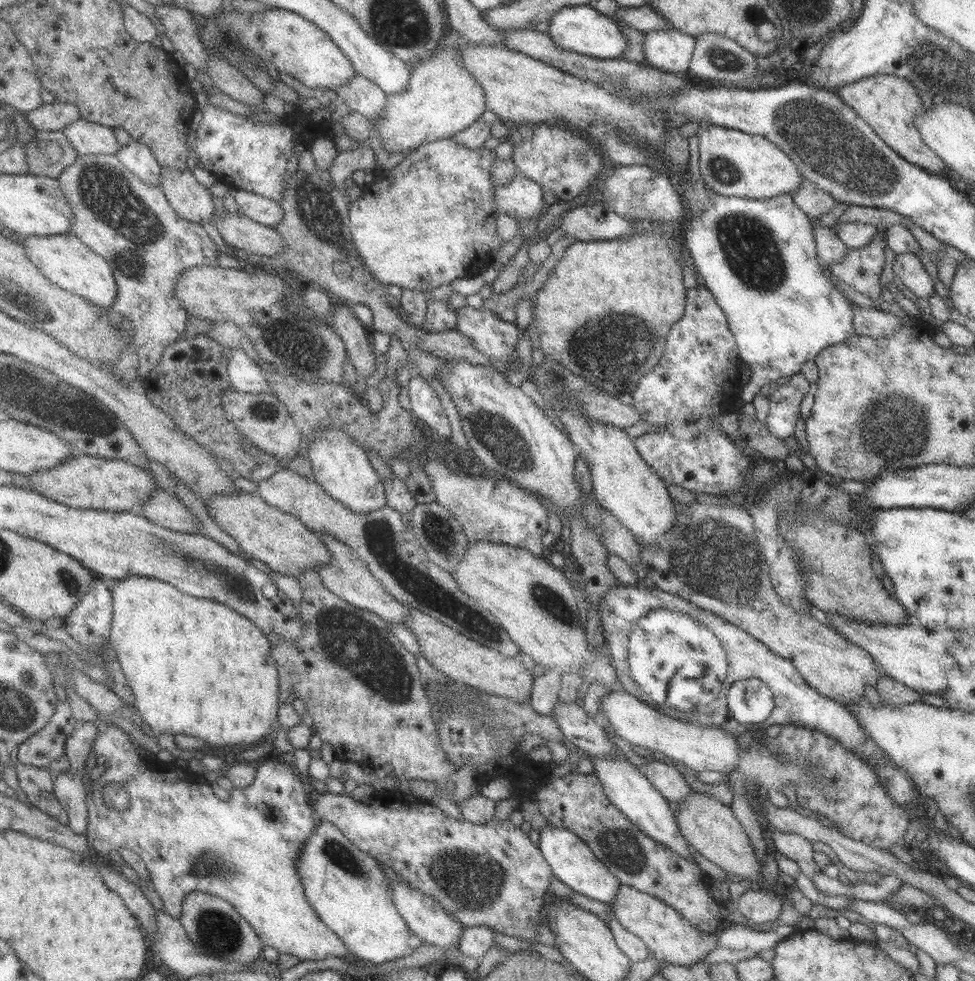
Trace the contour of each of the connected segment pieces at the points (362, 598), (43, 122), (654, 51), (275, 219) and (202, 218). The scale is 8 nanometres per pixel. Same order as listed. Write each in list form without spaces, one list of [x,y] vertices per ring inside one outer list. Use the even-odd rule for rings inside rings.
[[[320,533],[318,535],[331,554],[330,564],[314,569],[322,577],[326,588],[329,588],[336,596],[342,597],[346,602],[362,608],[362,610],[376,613],[386,622],[405,624],[405,618],[409,615],[409,607],[396,600],[389,592],[386,592],[379,580],[372,576],[372,573],[366,568],[366,564],[347,544],[330,533]]]
[[[59,101],[42,105],[38,110],[23,115],[40,131],[63,131],[69,124],[83,118],[79,106]]]
[[[674,29],[645,33],[642,41],[645,64],[650,67],[687,75],[696,37]]]
[[[240,187],[232,188],[230,194],[236,197],[240,205],[240,212],[250,218],[266,226],[278,227],[282,222],[283,210],[280,201],[241,189]]]
[[[163,167],[162,187],[173,207],[188,220],[200,224],[211,222],[218,211],[214,204],[214,194],[198,182],[193,169],[183,171]]]

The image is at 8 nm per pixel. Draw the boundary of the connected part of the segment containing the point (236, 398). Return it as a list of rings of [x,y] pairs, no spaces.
[[[225,390],[223,403],[230,421],[246,435],[253,448],[262,449],[282,461],[289,461],[300,452],[302,433],[294,424],[292,415],[288,417],[289,410],[278,395]]]

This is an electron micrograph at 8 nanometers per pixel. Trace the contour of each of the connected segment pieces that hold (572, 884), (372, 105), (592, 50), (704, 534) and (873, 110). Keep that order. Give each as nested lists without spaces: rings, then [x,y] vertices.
[[[548,823],[542,828],[542,832],[538,833],[540,835],[539,850],[551,866],[554,876],[577,893],[611,905],[614,902],[614,897],[617,895],[621,882],[592,853],[592,850],[588,848],[586,842],[582,841],[582,838],[578,838],[574,832],[570,832],[566,828],[556,827]]]
[[[358,73],[347,81],[335,90],[339,101],[345,102],[352,112],[359,112],[375,123],[385,107],[387,94],[369,78]]]
[[[588,4],[562,7],[550,19],[547,33],[560,48],[594,58],[613,59],[619,58],[621,52],[627,47],[626,38],[622,35],[619,25],[618,21],[599,13]]]
[[[678,501],[673,503],[678,516],[672,528],[665,532],[662,545],[655,547],[639,543],[640,564],[630,565],[639,580],[645,580],[661,591],[689,600],[701,609],[712,611],[745,630],[756,640],[762,641],[772,652],[789,660],[814,690],[828,698],[850,703],[862,695],[865,696],[865,688],[868,685],[875,688],[878,679],[884,677],[884,674],[877,669],[874,659],[863,648],[846,640],[833,627],[820,623],[811,615],[799,613],[782,602],[771,583],[769,565],[757,541],[753,518],[746,509],[738,502],[721,507],[701,504],[698,501],[692,510]]]
[[[876,73],[841,87],[836,93],[847,106],[852,107],[874,132],[902,158],[925,168],[929,173],[953,177],[948,166],[922,140],[915,120],[925,109],[918,92],[908,79],[892,73]]]

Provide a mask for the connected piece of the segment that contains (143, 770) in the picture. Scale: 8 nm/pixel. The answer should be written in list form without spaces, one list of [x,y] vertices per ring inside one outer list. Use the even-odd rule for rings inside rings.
[[[113,725],[104,727],[103,733],[96,740],[93,762],[103,761],[109,764],[104,775],[92,783],[94,791],[88,798],[90,808],[88,838],[96,850],[104,856],[120,852],[124,848],[137,853],[148,866],[152,882],[166,904],[166,912],[175,918],[183,918],[185,898],[194,891],[203,890],[234,904],[234,907],[238,908],[238,911],[257,929],[266,946],[274,946],[281,953],[292,954],[301,961],[324,960],[331,956],[345,959],[351,954],[341,937],[322,922],[310,902],[306,901],[305,889],[302,888],[298,876],[297,858],[302,852],[302,846],[316,832],[316,820],[314,810],[310,810],[306,798],[304,782],[292,764],[284,764],[275,757],[260,762],[257,780],[250,787],[237,788],[231,800],[226,802],[214,794],[213,784],[209,783],[206,774],[195,770],[194,764],[186,760],[182,761],[182,766],[173,763],[171,767],[166,767],[158,760],[140,755],[136,746],[144,748],[144,745],[139,744],[134,738],[132,733]],[[112,783],[128,788],[132,796],[132,805],[128,811],[116,811],[108,807],[104,790]],[[210,856],[226,862],[226,870],[212,876],[200,876],[198,864],[206,862]]]

